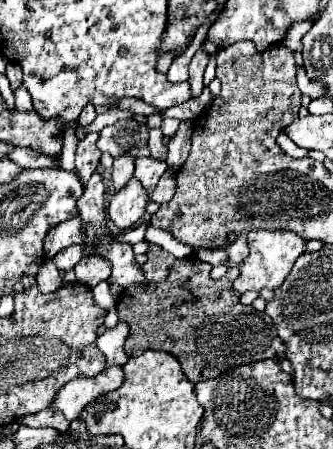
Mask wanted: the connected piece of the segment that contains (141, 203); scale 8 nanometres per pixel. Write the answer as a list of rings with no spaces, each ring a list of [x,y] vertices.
[[[130,179],[130,183],[122,191],[114,193],[108,205],[108,215],[120,231],[132,229],[144,217],[148,201],[148,191],[140,187],[136,179]]]

